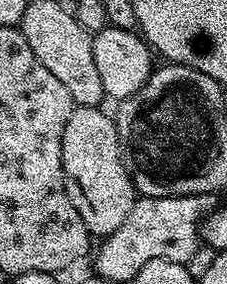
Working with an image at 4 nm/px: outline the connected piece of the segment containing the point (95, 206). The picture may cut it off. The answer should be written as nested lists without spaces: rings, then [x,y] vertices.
[[[73,105],[70,120],[66,120],[66,128],[62,132],[62,172],[66,192],[70,196],[70,204],[78,208],[78,216],[82,216],[88,233],[93,236],[107,236],[122,228],[122,220],[130,216],[130,208],[134,208],[138,197],[136,185],[128,172],[128,163],[124,160],[124,151],[120,149],[113,115],[102,111],[100,106]]]

